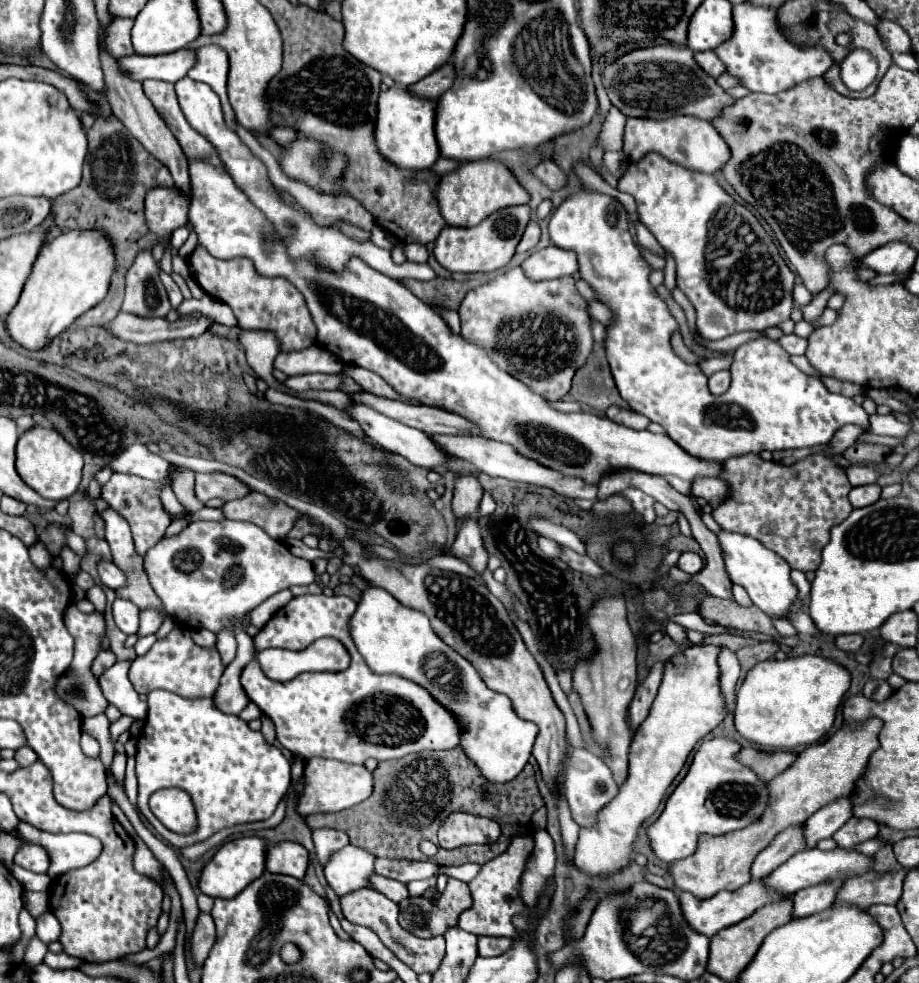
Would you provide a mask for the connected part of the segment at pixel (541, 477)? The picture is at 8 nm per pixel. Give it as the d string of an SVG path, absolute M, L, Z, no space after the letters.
M432 435L432 441L438 443L442 449L446 449L448 453L474 463L480 471L484 471L492 477L504 477L504 479L516 481L516 483L530 483L530 485L538 485L538 487L548 487L548 489L560 493L564 497L570 497L570 499L596 499L598 485L586 483L580 477L568 477L560 471L548 469L548 467L540 465L538 461L532 461L530 457L516 453L516 449L512 449L512 445L508 445L508 443L498 443L498 441L484 439L484 437L458 437L458 435Z

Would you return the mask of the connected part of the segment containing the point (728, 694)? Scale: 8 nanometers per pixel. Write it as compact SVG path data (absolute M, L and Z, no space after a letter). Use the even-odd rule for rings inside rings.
M722 647L718 663L720 663L720 671L722 671L722 677L720 677L722 693L726 697L728 711L734 711L734 703L736 703L734 687L736 687L736 681L738 681L738 675L740 675L740 665L738 665L736 653L730 651L730 649L726 649L726 647Z

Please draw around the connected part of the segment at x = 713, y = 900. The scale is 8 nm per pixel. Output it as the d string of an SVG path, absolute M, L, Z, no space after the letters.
M750 881L748 885L744 885L744 887L740 887L738 891L732 891L732 893L730 891L720 891L714 897L704 899L704 901L698 901L694 895L690 895L686 891L676 891L676 893L680 895L680 907L684 907L684 919L688 921L688 925L692 925L692 929L696 933L704 933L706 937L714 937L720 929L726 929L730 925L736 925L742 919L750 917L762 905L768 905L768 903L780 899L778 895L768 893L762 887L760 881Z

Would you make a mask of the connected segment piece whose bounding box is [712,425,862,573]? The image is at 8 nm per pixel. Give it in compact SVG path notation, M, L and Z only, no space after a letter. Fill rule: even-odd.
M844 425L834 433L826 451L808 455L792 465L764 461L758 455L728 459L724 463L724 481L732 485L732 497L714 507L714 521L726 531L754 537L778 553L792 569L816 571L822 549L830 539L830 527L842 523L852 511L848 501L852 485L846 479L846 471L832 461L832 455L842 455L854 445L862 435L860 431L858 425Z

